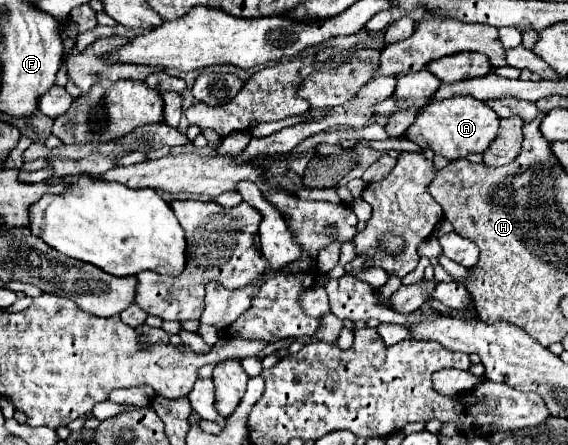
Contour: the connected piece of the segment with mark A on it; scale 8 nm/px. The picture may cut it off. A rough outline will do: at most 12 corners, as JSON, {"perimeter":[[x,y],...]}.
{"perimeter":[[475,97],[427,105],[405,137],[461,159],[489,149],[499,115]]}

